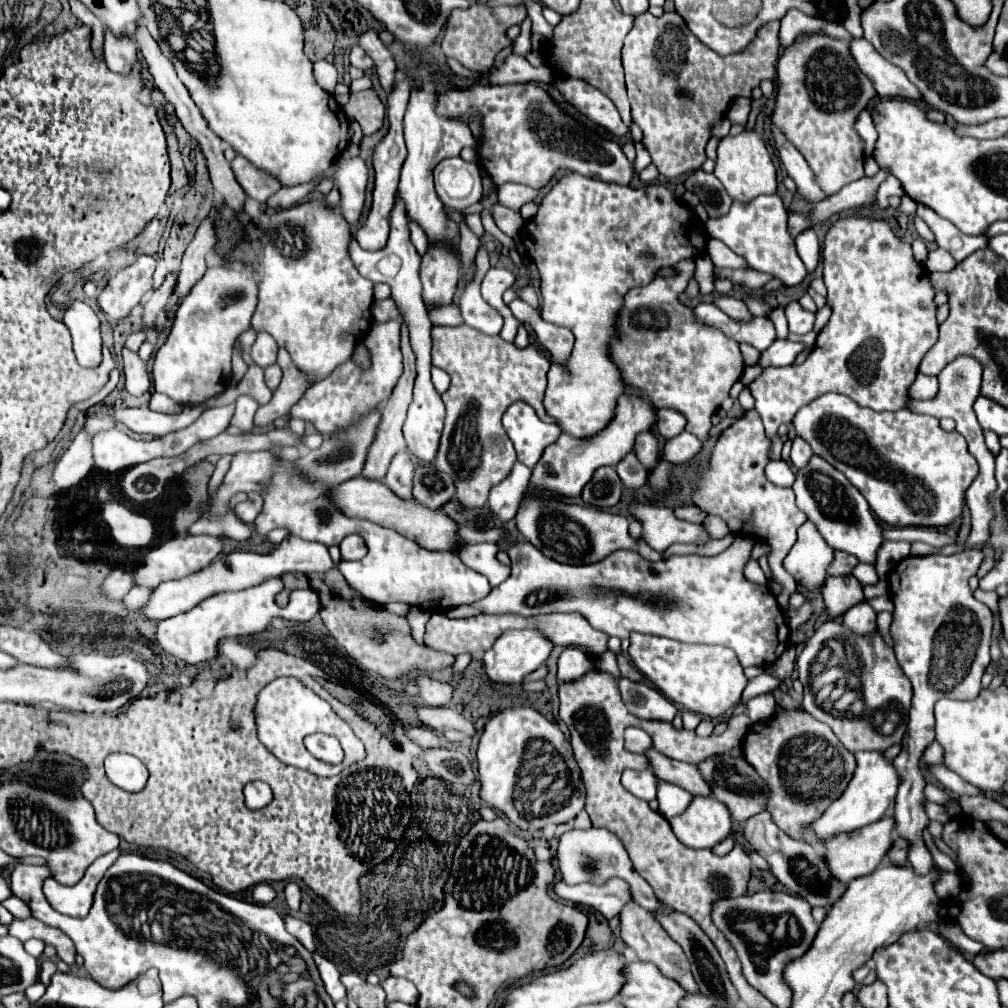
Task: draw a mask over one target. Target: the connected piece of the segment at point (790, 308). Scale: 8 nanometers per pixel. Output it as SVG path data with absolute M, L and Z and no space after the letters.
M790 302L786 306L786 318L788 318L790 332L798 334L798 336L808 334L812 330L812 326L814 326L814 314L804 310L798 302Z

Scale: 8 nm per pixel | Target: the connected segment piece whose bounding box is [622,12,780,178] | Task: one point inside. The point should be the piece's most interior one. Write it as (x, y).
(675, 100)

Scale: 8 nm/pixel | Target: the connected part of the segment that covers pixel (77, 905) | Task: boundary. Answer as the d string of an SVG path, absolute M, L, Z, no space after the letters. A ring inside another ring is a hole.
M118 847L114 852L98 858L86 870L84 878L74 886L64 886L64 884L56 882L54 878L46 878L44 880L44 896L48 898L50 906L54 910L58 910L60 914L74 916L74 918L84 918L88 914L90 906L92 906L92 896L94 896L98 880L102 880L106 868L114 864L114 860L120 856L120 853Z

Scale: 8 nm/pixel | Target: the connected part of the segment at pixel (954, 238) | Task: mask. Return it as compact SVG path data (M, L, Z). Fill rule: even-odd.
M918 204L916 214L930 226L930 230L936 236L936 244L944 250L948 250L956 262L962 262L966 256L970 256L972 252L986 248L990 236L980 234L980 236L966 236L962 234L954 224L950 224L948 220L940 218L934 210L930 210L924 204Z

